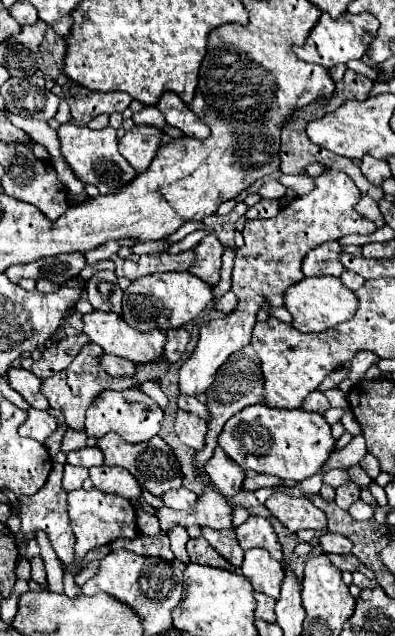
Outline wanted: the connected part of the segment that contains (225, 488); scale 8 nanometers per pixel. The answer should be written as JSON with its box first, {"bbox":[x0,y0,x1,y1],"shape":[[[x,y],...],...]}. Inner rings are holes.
{"bbox":[205,447,243,499],"shape":[[[221,447],[215,449],[215,455],[207,461],[205,471],[225,499],[235,497],[237,491],[241,491],[243,469],[233,463],[233,459],[229,459]]]}

